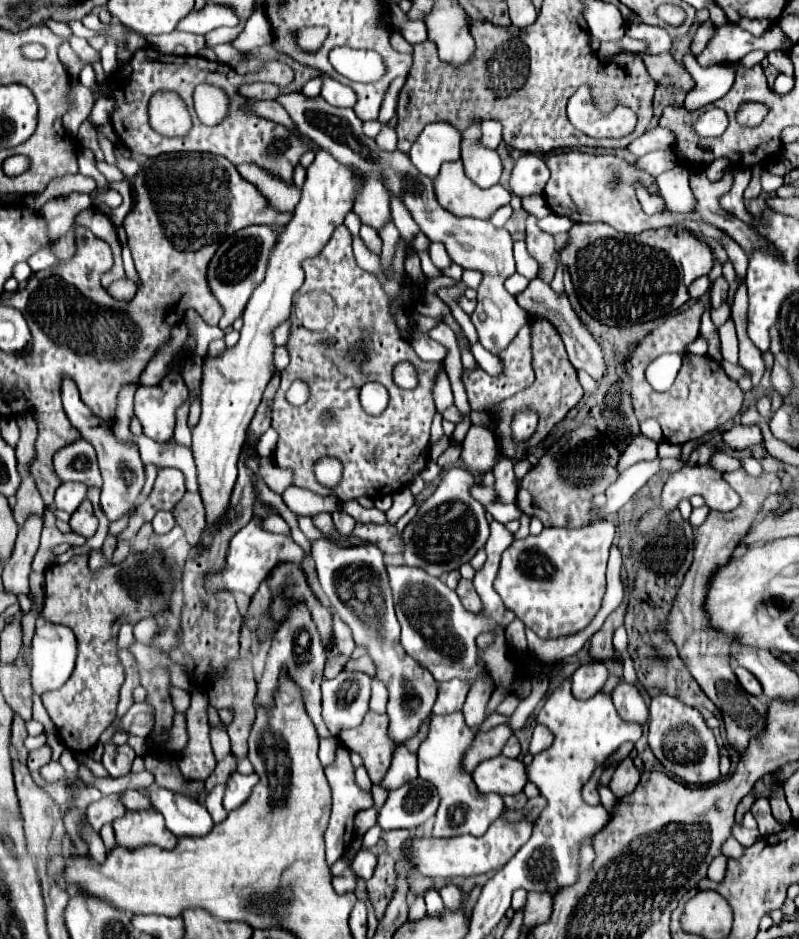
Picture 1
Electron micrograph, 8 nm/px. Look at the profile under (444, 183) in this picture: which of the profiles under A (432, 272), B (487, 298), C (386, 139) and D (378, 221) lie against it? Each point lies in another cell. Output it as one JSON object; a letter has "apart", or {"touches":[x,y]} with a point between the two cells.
{"A":"apart","B":{"touches":[450,211]},"C":"apart","D":"apart"}

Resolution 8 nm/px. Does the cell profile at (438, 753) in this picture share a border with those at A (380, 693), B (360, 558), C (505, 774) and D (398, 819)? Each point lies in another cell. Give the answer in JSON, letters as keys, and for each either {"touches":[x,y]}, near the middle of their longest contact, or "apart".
{"A":"apart","B":{"touches":[417,765]},"C":{"touches":[480,791]},"D":{"touches":[436,792]}}

